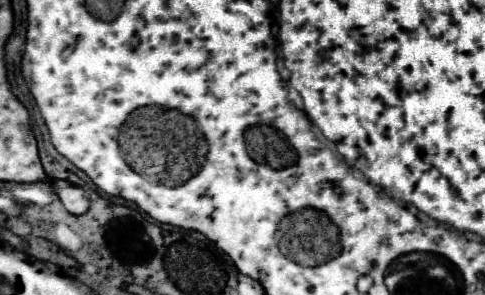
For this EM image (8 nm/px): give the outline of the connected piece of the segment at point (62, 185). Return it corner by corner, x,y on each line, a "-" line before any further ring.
47,181
51,185
55,185
55,191
59,191
59,199
63,203
63,207
73,213
73,215
83,215
87,209
89,209
89,199
85,197
85,191
81,187
75,187
75,185
67,185
65,181

